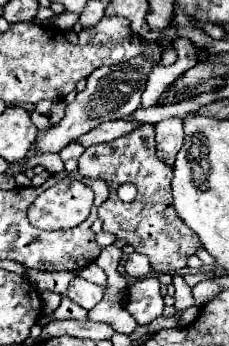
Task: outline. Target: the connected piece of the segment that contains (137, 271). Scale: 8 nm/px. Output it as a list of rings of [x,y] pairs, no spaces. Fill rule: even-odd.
[[[132,253],[132,255],[128,255],[124,267],[126,267],[126,273],[128,273],[130,277],[136,277],[136,279],[142,279],[142,277],[146,277],[146,275],[150,273],[150,261],[148,261],[148,257],[142,255],[142,253]]]

